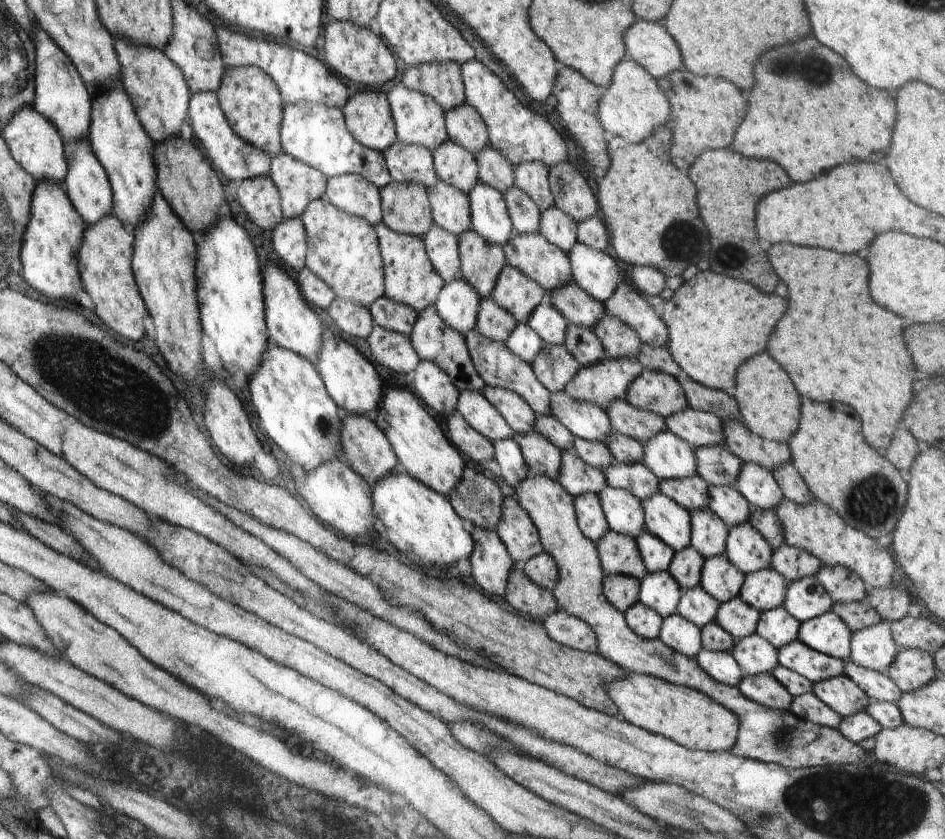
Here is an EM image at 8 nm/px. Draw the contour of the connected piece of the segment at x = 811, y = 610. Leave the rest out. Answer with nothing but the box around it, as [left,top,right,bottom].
[783,575,833,624]

